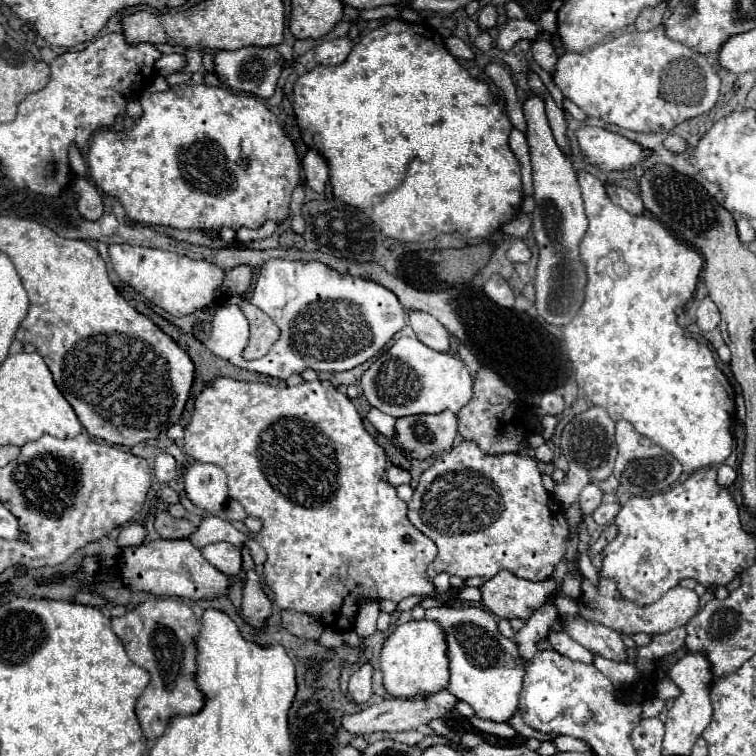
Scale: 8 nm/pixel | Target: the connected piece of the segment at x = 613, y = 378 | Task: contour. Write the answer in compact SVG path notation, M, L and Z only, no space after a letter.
M579 171L577 177L589 219L589 229L581 241L581 259L587 267L581 309L573 321L569 321L569 325L551 325L537 311L540 322L545 323L545 329L563 343L565 353L569 355L571 375L563 385L573 383L577 391L586 395L590 405L593 403L605 407L613 421L629 421L639 435L649 437L653 443L673 455L683 465L683 473L687 475L697 469L725 463L733 445L733 387L717 367L713 351L705 343L685 337L685 331L675 319L675 307L687 303L695 291L697 277L703 267L701 255L695 249L679 243L661 225L661 221L647 215L635 217L613 205L601 181L591 173Z

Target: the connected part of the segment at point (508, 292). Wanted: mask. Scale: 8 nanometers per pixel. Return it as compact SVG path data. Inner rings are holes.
M491 275L491 277L485 281L483 291L485 291L487 297L489 297L491 301L495 301L497 305L501 305L501 307L513 307L515 293L513 293L513 289L507 285L507 281L505 281L501 275Z

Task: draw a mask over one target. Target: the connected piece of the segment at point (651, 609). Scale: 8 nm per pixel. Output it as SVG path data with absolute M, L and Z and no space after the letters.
M585 579L581 587L583 587L583 597L579 597L579 613L585 619L599 621L599 623L603 623L603 625L607 625L619 633L627 633L627 635L633 635L639 631L643 631L647 635L667 633L675 627L685 625L699 611L699 595L693 589L685 589L685 587L673 587L657 603L645 605L645 607L639 607L639 605L633 605L631 601L625 601L617 593L617 587L613 585L613 581L601 579L599 587L593 587Z

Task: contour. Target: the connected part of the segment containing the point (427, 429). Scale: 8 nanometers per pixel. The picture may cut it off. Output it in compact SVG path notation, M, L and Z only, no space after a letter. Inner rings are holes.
M449 411L437 415L411 415L397 421L395 441L415 459L427 459L433 453L447 451L457 433L457 417Z

